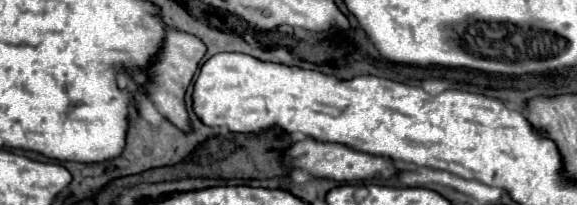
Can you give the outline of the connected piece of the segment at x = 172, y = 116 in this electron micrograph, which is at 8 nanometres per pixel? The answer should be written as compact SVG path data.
M167 29L165 47L161 49L159 59L151 67L153 83L147 85L147 97L157 99L157 111L185 133L193 131L191 121L189 121L189 109L185 105L185 91L191 85L195 73L199 71L199 65L201 65L201 59L205 57L205 53L207 53L207 47L203 45L203 41L199 37L181 33L175 29Z

